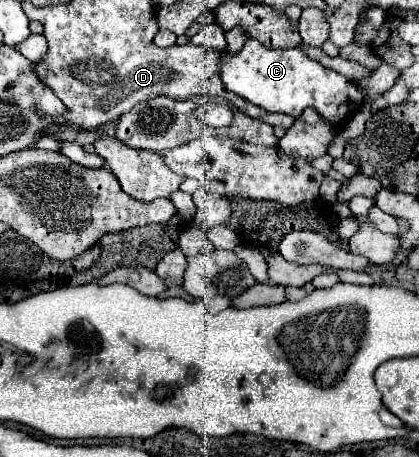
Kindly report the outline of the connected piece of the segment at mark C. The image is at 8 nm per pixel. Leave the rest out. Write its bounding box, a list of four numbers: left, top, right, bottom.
[220,39,362,123]

